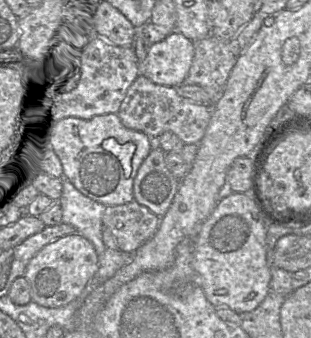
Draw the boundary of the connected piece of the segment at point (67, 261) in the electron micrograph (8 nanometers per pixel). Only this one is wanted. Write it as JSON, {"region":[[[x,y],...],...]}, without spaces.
{"region":[[[77,232],[46,244],[28,262],[23,276],[31,288],[31,300],[45,307],[60,307],[73,300],[83,302],[83,290],[98,271],[98,256],[92,243]]]}

